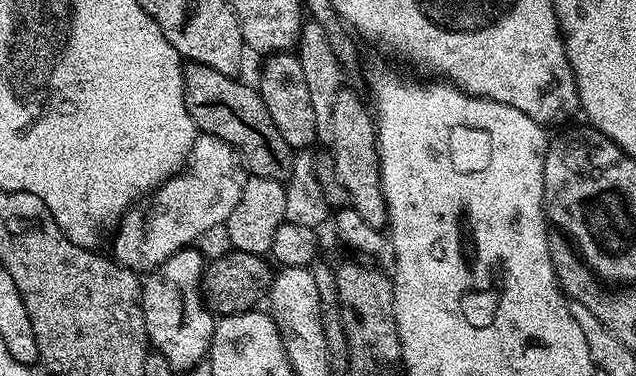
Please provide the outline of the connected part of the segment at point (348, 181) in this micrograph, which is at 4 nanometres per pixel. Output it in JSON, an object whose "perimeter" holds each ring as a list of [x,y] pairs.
{"perimeter":[[[342,91],[334,103],[334,139],[330,152],[342,187],[350,191],[351,208],[356,209],[370,227],[383,230],[390,221],[390,201],[382,183],[378,125],[373,110],[369,106],[367,109],[356,93]]]}

